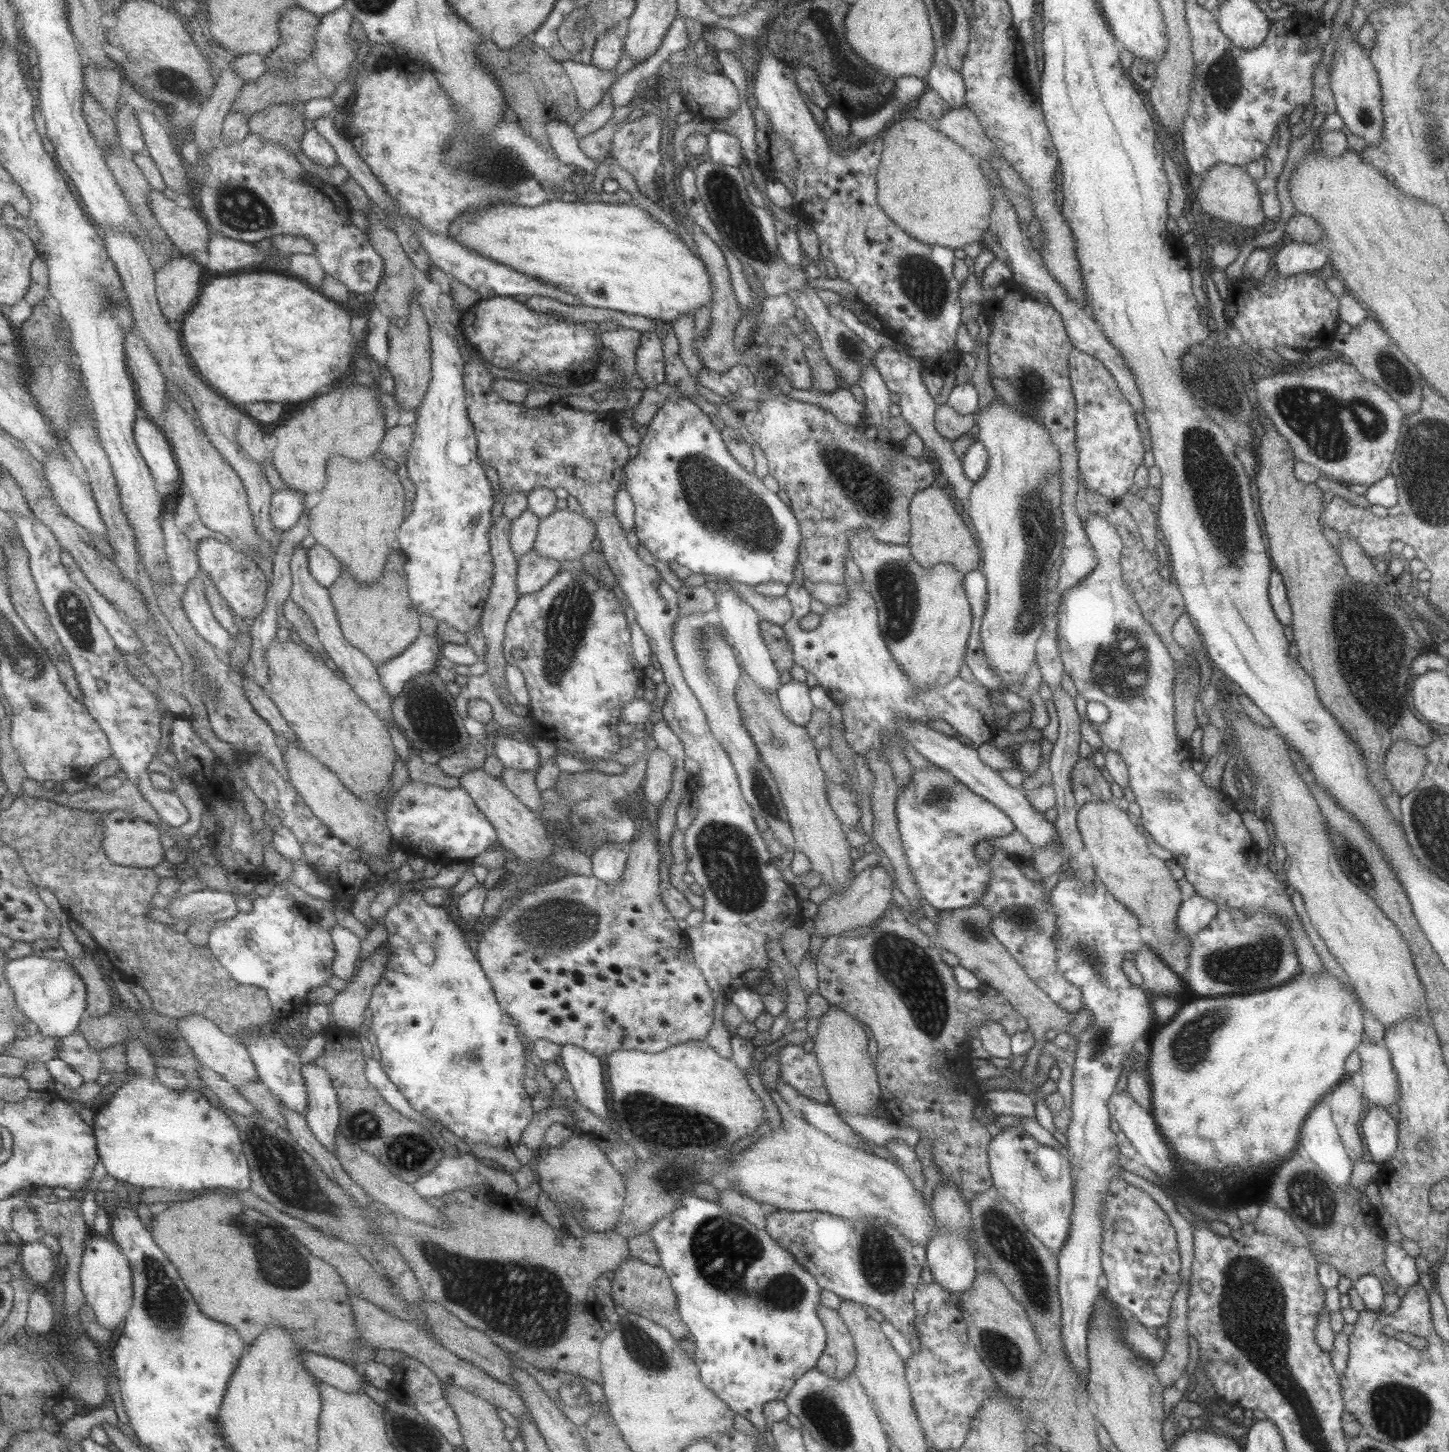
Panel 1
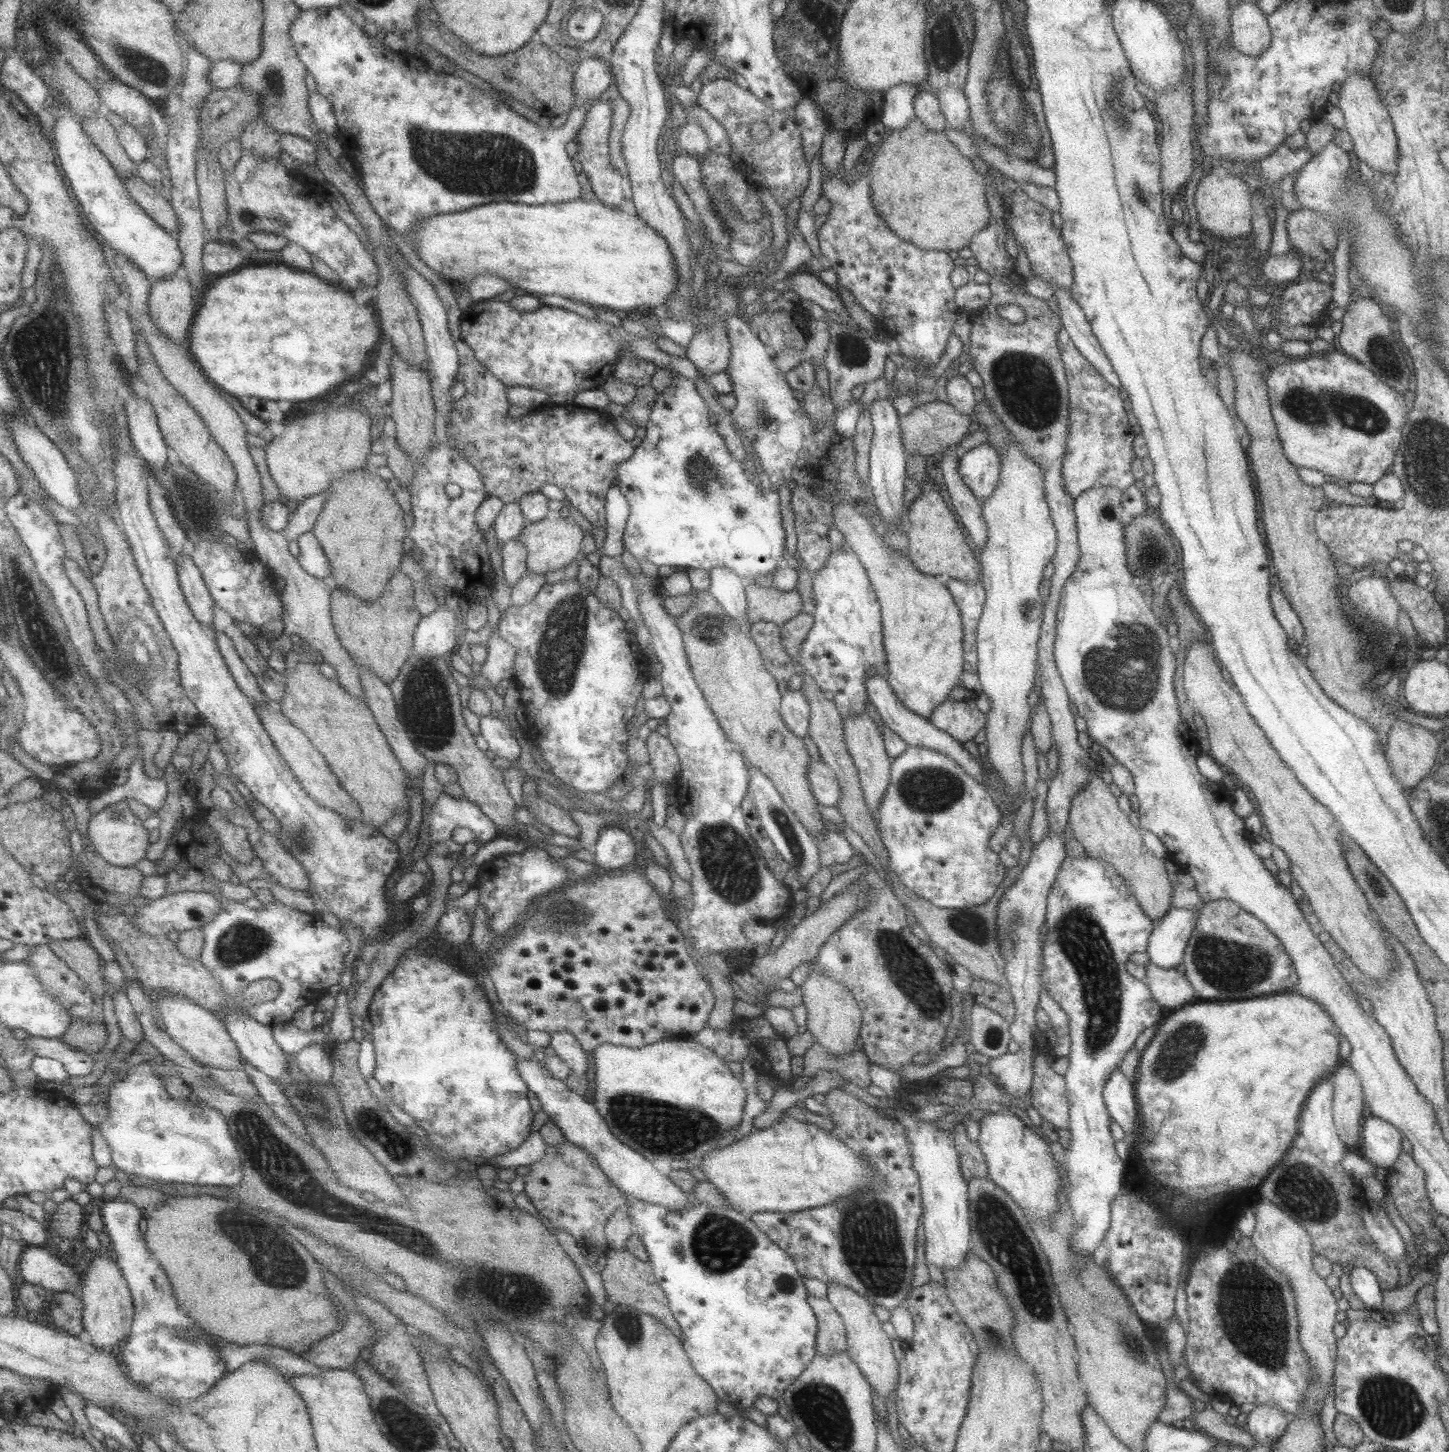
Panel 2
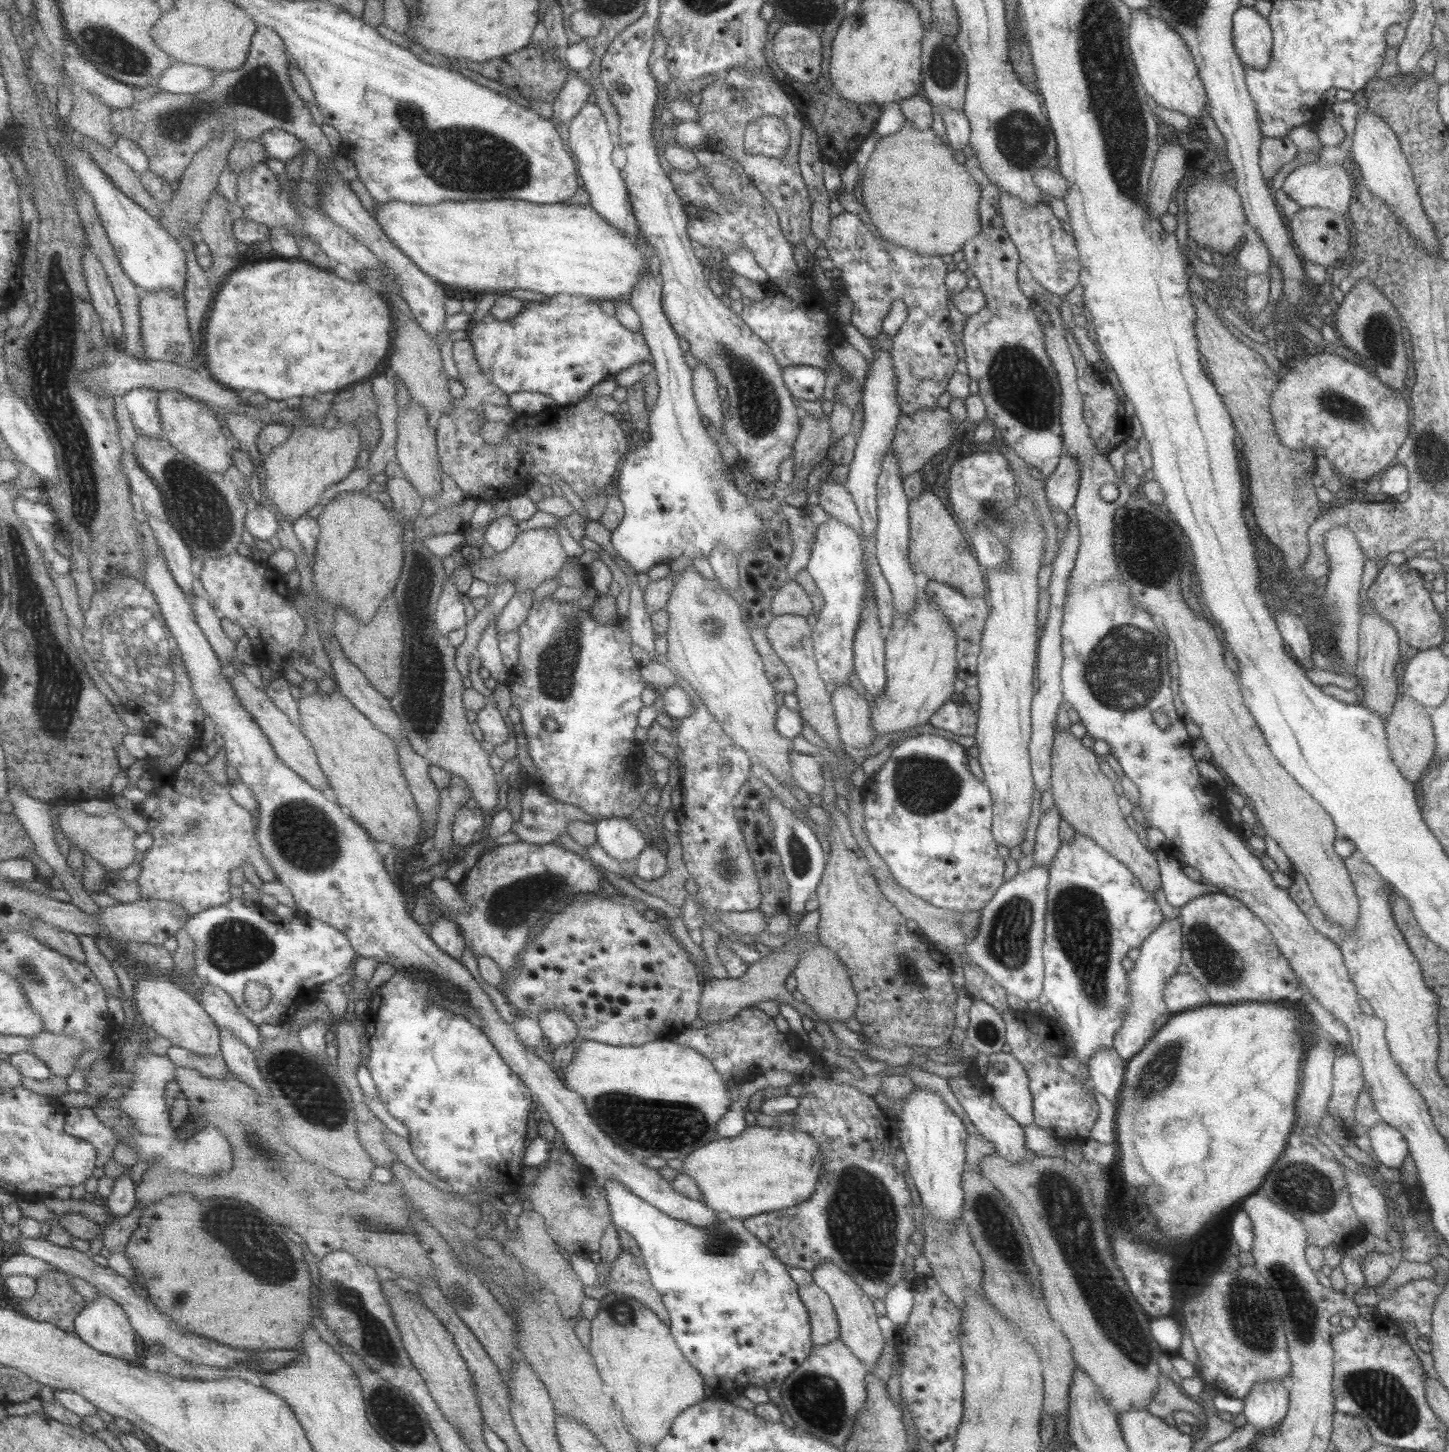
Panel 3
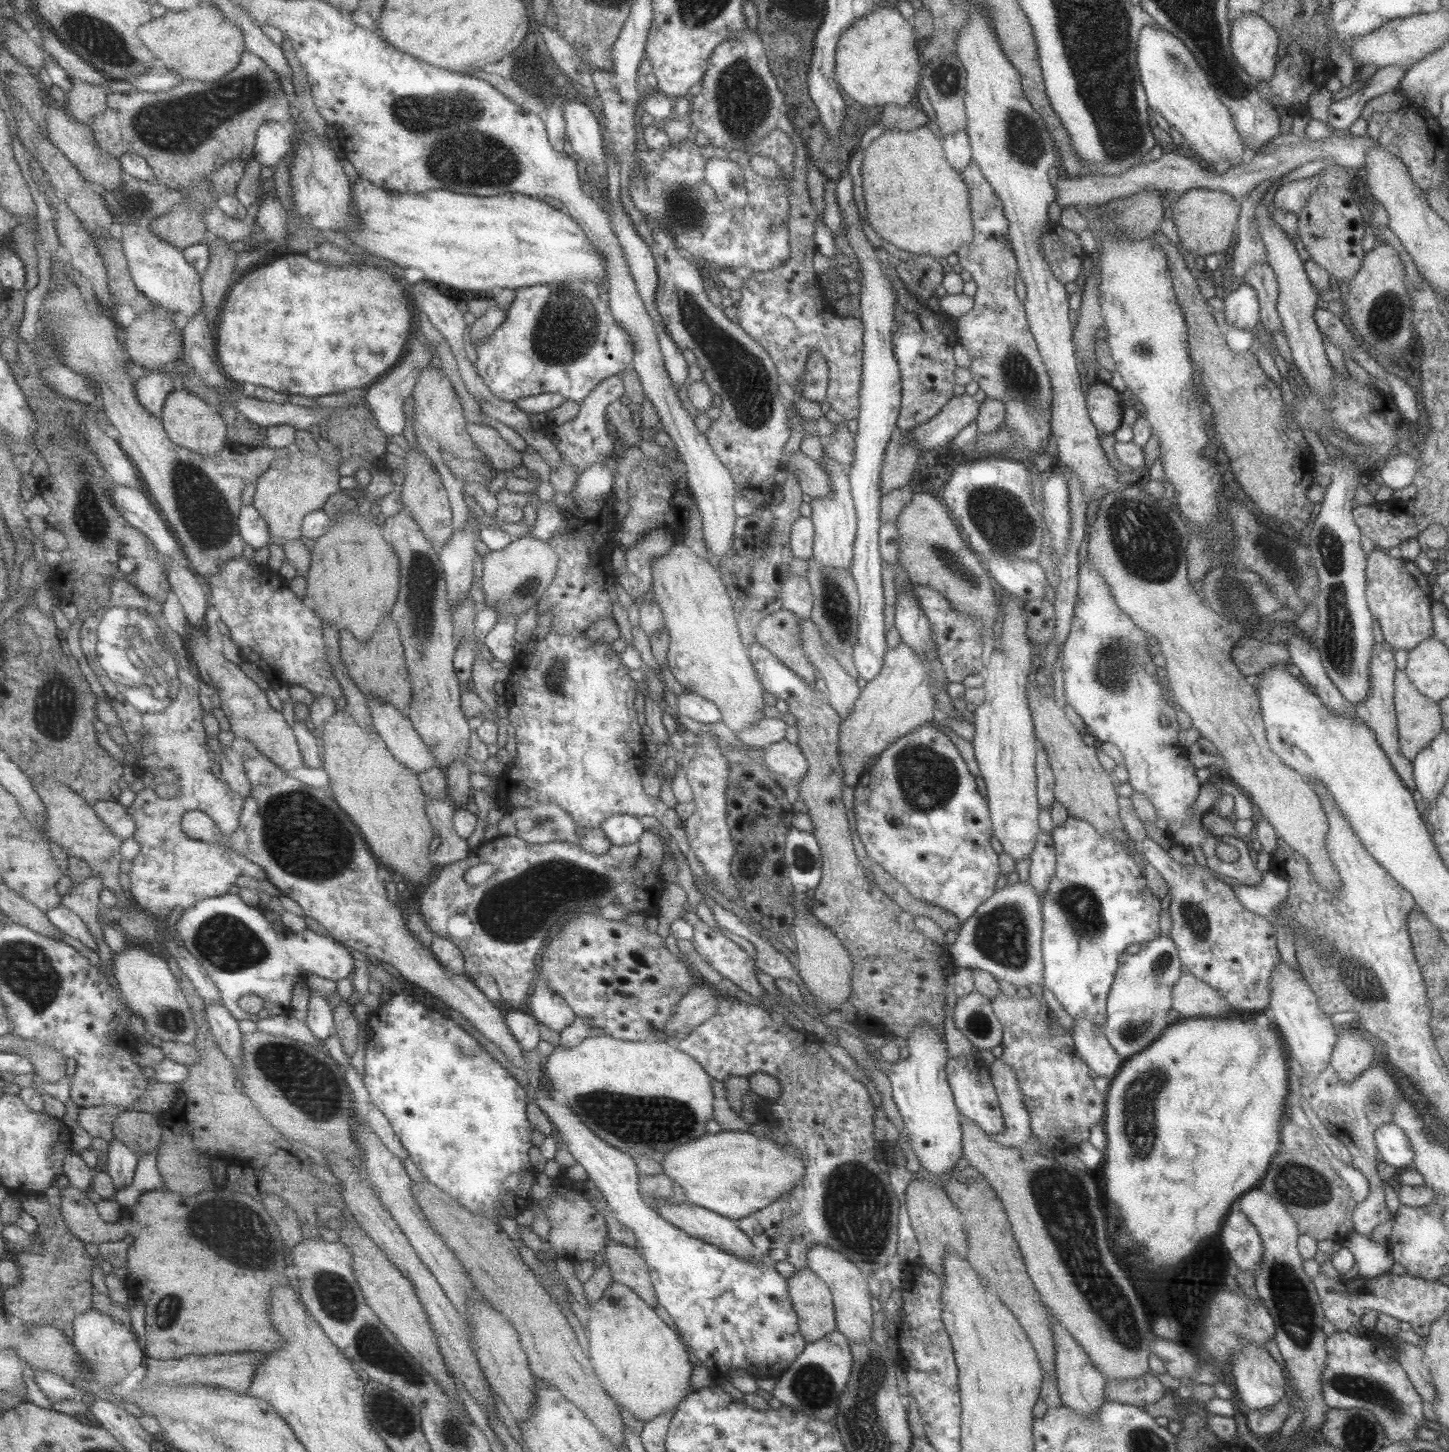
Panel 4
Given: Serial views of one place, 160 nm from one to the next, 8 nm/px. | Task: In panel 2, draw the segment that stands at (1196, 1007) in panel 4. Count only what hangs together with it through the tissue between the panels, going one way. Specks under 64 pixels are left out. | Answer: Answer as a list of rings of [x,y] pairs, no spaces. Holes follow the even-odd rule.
[[[1149,962],[1144,965],[1144,983],[1159,1007],[1178,1010],[1191,1000],[1198,1000],[1189,982],[1174,968],[1161,969]]]

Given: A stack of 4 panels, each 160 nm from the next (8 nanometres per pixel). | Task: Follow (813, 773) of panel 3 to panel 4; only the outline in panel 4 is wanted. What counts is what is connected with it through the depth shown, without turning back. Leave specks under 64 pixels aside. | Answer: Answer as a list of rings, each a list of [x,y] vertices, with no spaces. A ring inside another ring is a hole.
[[[785,737],[779,742],[763,747],[757,760],[771,772],[785,776],[793,783],[807,770],[807,761],[800,749],[795,744],[789,744]]]

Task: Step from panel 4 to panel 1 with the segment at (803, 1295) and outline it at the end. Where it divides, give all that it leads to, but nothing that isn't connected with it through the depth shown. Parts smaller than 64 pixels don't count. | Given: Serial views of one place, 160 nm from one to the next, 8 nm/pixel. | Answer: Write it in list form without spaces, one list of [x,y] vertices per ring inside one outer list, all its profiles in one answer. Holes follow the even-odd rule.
[[[823,1305],[816,1306],[816,1315],[826,1332],[825,1346],[816,1367],[832,1379],[848,1377],[855,1364],[856,1352],[845,1323],[836,1310]]]

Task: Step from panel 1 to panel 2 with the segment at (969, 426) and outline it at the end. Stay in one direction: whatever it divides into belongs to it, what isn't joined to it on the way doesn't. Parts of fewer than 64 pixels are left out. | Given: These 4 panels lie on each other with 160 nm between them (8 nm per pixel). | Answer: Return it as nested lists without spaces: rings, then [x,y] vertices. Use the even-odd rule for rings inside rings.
[[[931,401],[923,403],[917,407],[913,407],[905,415],[898,415],[898,425],[900,428],[900,437],[906,456],[911,455],[923,456],[924,452],[931,454],[941,452],[946,447],[957,445],[960,443],[962,438],[969,432],[969,416],[957,412],[950,404],[943,401]]]

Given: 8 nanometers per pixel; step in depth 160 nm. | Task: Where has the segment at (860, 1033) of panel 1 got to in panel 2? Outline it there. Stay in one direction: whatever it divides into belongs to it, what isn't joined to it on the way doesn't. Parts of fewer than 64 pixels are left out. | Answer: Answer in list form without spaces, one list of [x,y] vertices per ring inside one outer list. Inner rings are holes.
[[[814,964],[809,968],[809,975],[800,986],[802,1005],[807,1010],[806,1030],[814,1036],[817,1044],[821,1044],[831,1055],[851,1053],[849,1049],[855,1048],[855,1038],[858,1036],[862,1017],[849,990],[827,976],[821,976],[821,972],[815,970]]]

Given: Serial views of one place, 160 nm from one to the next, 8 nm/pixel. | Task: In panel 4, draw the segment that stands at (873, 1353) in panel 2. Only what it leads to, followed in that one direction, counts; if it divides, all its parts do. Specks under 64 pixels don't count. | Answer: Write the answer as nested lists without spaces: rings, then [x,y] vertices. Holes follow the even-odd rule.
[[[819,1243],[812,1244],[812,1247],[808,1248],[806,1252],[806,1267],[813,1271],[830,1290],[836,1329],[842,1332],[849,1341],[859,1342],[871,1339],[869,1334],[871,1315],[873,1314],[869,1303],[871,1296],[868,1291],[866,1277],[861,1274],[859,1268],[846,1256]]]

